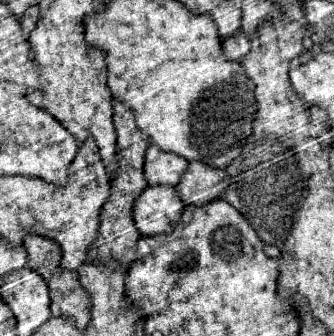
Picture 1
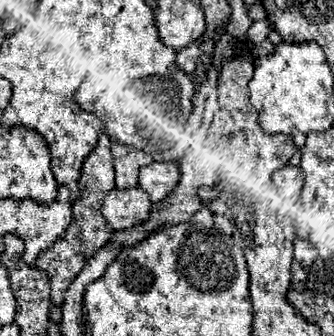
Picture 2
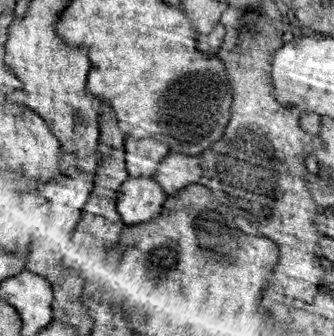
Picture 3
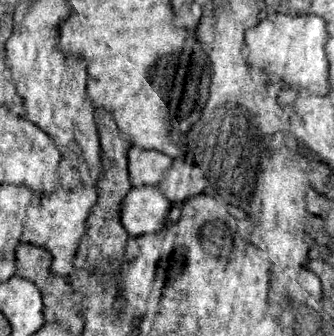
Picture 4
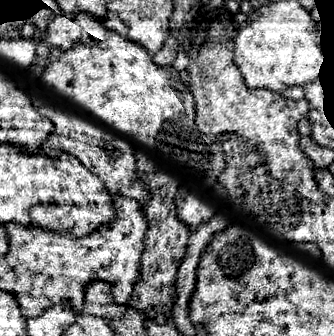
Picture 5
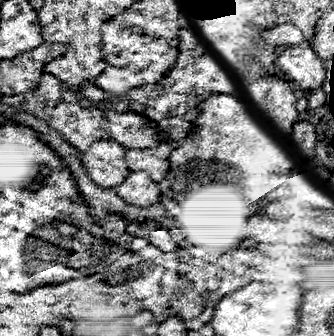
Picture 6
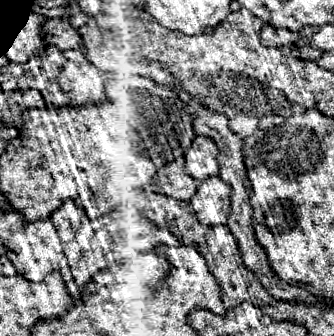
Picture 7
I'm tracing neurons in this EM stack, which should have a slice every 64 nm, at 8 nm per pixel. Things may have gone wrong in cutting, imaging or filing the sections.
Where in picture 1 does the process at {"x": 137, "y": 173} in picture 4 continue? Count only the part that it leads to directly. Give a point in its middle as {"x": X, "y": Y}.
{"x": 160, "y": 168}

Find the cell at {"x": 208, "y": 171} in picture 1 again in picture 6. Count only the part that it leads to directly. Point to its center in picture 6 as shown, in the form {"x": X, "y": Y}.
{"x": 137, "y": 189}

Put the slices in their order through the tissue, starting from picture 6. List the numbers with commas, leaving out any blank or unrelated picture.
6, 2, 7, 5, 3, 4, 1

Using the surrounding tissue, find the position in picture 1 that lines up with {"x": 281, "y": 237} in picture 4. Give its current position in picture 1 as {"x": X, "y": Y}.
{"x": 313, "y": 277}

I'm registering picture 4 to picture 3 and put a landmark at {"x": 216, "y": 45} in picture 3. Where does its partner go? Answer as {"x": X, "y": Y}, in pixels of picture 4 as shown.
{"x": 191, "y": 25}

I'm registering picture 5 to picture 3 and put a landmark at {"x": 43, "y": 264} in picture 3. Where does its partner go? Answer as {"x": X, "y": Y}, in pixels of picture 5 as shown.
{"x": 99, "y": 303}

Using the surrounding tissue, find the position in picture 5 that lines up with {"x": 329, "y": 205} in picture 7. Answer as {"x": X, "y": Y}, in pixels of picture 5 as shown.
{"x": 278, "y": 291}

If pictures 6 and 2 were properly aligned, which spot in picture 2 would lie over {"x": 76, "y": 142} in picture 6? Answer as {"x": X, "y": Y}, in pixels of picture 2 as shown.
{"x": 103, "y": 240}

